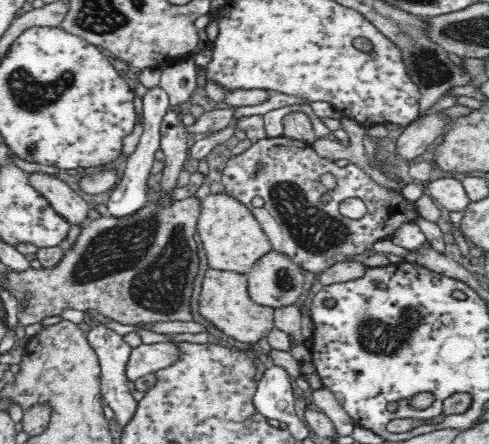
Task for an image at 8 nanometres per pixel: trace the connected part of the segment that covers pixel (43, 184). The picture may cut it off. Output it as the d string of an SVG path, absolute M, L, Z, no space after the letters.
M32 172L29 183L41 193L52 208L71 225L84 225L88 216L88 204L70 186L54 175Z

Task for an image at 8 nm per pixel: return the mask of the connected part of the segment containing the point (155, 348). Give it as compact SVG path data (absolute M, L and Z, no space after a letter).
M172 342L140 344L132 347L128 362L126 362L126 379L134 381L144 374L156 372L160 368L170 366L178 358L178 349Z

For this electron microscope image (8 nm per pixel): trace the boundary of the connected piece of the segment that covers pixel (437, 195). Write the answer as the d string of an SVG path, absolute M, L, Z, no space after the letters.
M442 177L430 181L427 185L430 196L442 208L449 212L462 212L471 203L463 184L454 177Z

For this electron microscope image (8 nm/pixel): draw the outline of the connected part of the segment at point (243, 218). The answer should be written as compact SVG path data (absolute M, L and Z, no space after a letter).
M210 193L202 198L197 231L206 251L210 269L247 274L256 260L272 251L258 219L242 201L228 193Z

